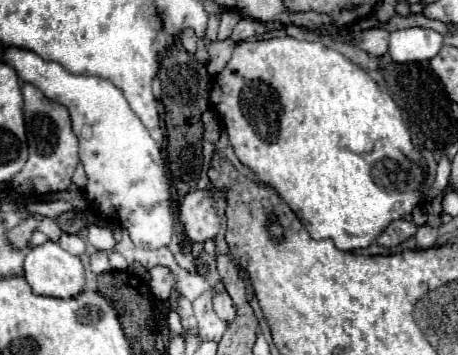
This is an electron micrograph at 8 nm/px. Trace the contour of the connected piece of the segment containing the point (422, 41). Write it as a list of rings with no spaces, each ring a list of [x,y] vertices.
[[[408,27],[390,33],[388,53],[396,63],[426,63],[442,49],[442,35],[424,27]]]

